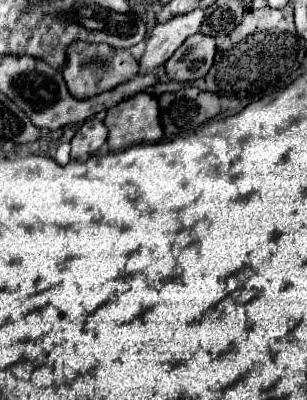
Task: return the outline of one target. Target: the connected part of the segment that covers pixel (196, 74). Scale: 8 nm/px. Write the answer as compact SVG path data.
M196 33L166 61L166 73L172 81L196 81L208 73L216 57L216 41L210 35Z

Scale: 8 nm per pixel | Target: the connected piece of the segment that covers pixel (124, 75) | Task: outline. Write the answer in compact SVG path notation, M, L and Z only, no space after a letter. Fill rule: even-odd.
M76 41L68 47L64 81L68 85L70 95L76 95L76 99L90 99L92 95L110 91L118 87L120 83L126 83L126 79L132 79L136 75L138 75L138 61L132 57L128 49L114 49L108 45L92 45L84 41Z

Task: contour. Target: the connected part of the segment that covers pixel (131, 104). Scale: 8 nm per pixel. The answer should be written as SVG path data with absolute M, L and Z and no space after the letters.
M138 93L108 109L104 125L108 127L110 151L122 151L136 143L156 143L162 139L160 107L150 93Z

